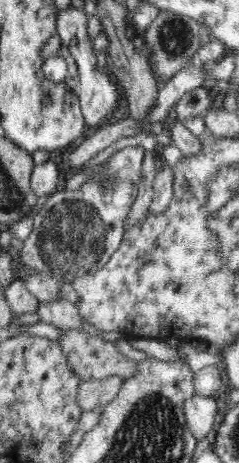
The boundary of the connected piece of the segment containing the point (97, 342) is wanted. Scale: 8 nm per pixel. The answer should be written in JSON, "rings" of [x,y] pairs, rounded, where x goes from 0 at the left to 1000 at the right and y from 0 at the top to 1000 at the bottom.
{"rings":[[[264,711],[243,737],[285,773],[285,790],[326,808],[335,823],[464,810],[536,819],[569,806],[569,780],[490,760],[477,743],[347,721],[326,711]]]}

